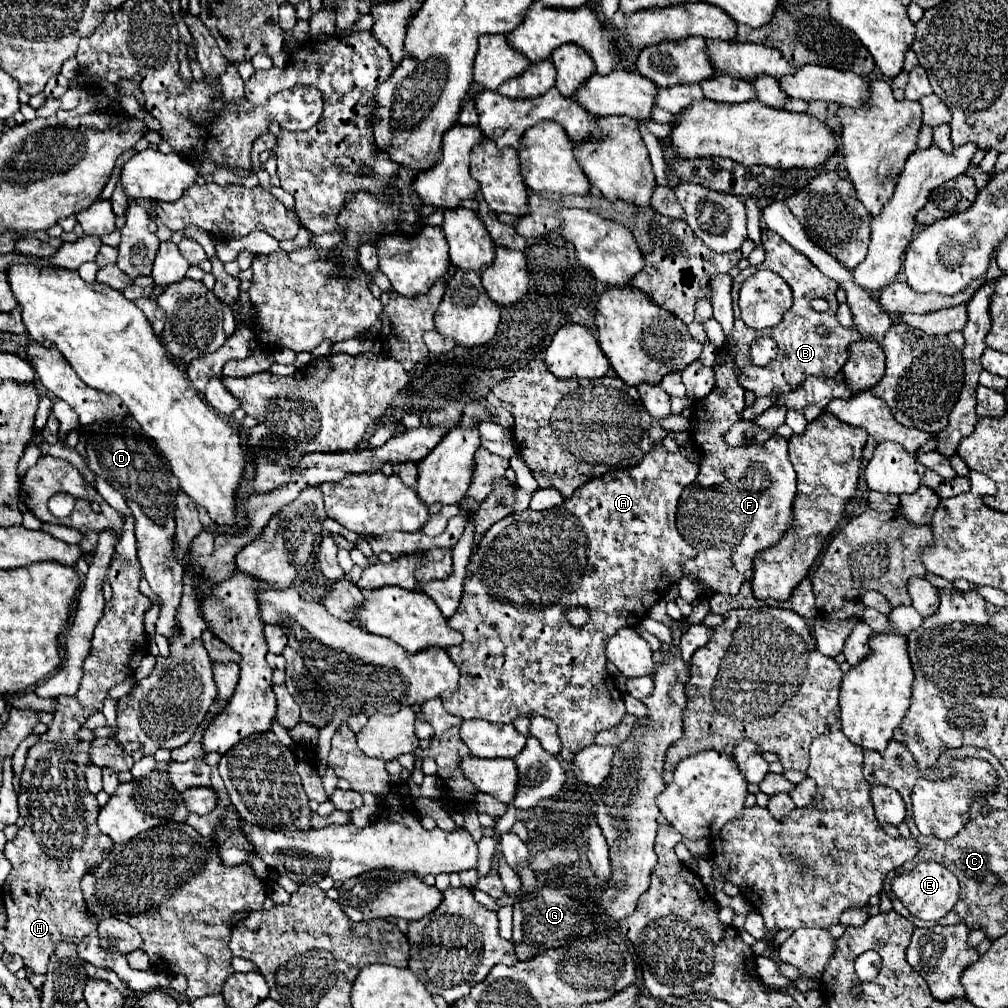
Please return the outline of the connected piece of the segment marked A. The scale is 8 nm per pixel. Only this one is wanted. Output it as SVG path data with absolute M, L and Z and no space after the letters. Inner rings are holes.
M658 444L658 448L654 448L654 452L648 452L642 458L642 464L636 464L634 468L624 468L622 472L612 472L610 476L602 476L598 480L590 480L590 484L584 484L582 488L578 488L578 492L574 492L574 496L570 496L568 500L564 500L560 506L550 508L550 510L542 510L542 512L534 512L534 510L524 510L524 512L512 512L510 516L498 520L496 524L492 524L480 544L476 546L476 550L470 556L470 562L466 566L468 574L464 578L464 594L462 594L462 602L456 610L456 614L452 616L452 620L448 620L448 626L462 632L464 640L460 646L452 646L448 648L448 656L452 658L452 662L460 668L460 686L458 692L448 692L446 696L442 696L444 700L444 708L454 714L460 716L464 720L472 720L472 718L480 718L480 720L488 720L488 722L512 722L516 716L532 716L532 714L542 714L550 720L556 722L558 726L558 734L562 740L562 750L560 750L560 758L564 762L572 762L574 756L578 754L578 750L594 744L594 738L600 730L612 728L616 726L622 716L626 714L624 708L624 700L622 694L614 694L614 684L610 684L612 680L608 680L608 670L606 670L606 642L614 636L614 632L618 628L624 626L638 626L648 610L652 608L654 602L658 602L666 590L670 588L672 582L680 580L680 570L682 570L682 562L690 556L694 556L694 548L690 548L682 536L676 530L676 504L678 498L682 494L682 490L694 482L698 474L698 464L686 460L684 456L680 456L678 452L668 454L662 444ZM572 606L586 606L588 610L588 622L584 626L572 626L566 618L566 612Z

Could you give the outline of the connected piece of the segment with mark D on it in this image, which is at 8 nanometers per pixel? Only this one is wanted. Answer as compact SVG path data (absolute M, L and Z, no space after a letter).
M134 418L126 420L102 420L84 428L86 434L86 466L106 478L124 496L128 508L136 518L136 538L138 538L138 560L144 570L152 592L160 600L160 618L156 620L156 634L174 640L182 632L176 624L176 614L182 596L182 574L184 568L172 558L174 540L174 498L180 490L178 480L172 476L168 460L156 448L156 444L142 432Z

